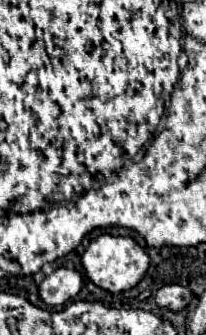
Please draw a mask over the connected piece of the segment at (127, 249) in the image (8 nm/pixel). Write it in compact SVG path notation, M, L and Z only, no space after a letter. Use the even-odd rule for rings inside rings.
M103 234L99 238L95 238L89 248L85 250L83 254L83 268L85 268L85 274L87 278L107 290L107 292L125 292L125 290L131 290L133 286L137 286L147 268L149 268L149 256L145 254L145 250L129 236L109 236L109 234Z

